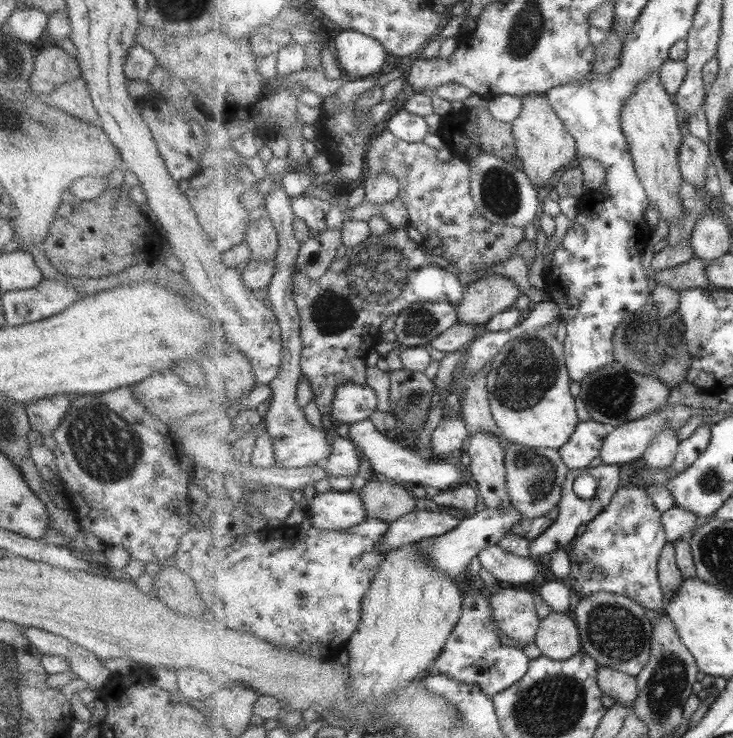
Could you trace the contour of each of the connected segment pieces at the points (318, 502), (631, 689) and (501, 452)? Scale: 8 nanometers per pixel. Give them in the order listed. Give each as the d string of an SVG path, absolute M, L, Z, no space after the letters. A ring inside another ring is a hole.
M353 490L315 494L304 509L312 526L321 530L345 530L369 517L359 492Z
M599 663L599 686L604 694L610 696L615 702L627 708L633 708L635 700L639 698L639 685L637 676L631 676L621 670L605 668Z
M488 432L474 434L466 451L471 459L471 478L477 483L485 507L508 510L512 503L506 486L506 447L502 440Z

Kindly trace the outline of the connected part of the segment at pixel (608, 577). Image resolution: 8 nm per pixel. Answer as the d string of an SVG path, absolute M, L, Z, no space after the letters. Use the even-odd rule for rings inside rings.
M625 482L615 494L613 502L601 514L595 517L583 534L569 547L568 556L571 561L571 574L566 579L574 592L574 603L585 597L591 597L601 591L625 595L645 608L659 611L665 608L667 600L660 582L658 563L669 541L662 523L663 513L656 508L656 504L647 495L645 489L635 487Z

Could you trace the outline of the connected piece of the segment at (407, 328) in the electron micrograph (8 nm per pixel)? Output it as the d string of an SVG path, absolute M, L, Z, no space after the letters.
M415 302L402 310L393 328L402 347L424 347L459 323L456 306L451 302Z

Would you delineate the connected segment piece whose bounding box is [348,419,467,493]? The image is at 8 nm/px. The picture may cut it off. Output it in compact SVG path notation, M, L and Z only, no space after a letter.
M370 419L350 424L348 428L349 438L353 440L367 457L372 470L376 473L386 476L391 482L397 480L399 483L415 483L420 485L431 493L447 491L453 486L466 485L464 468L459 464L449 464L449 462L430 459L424 453L418 453L413 447L408 450L401 446L399 442L391 440L377 430L375 423Z

